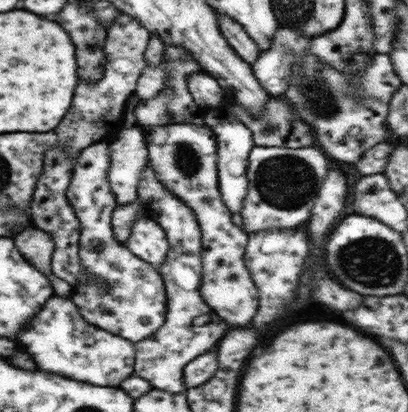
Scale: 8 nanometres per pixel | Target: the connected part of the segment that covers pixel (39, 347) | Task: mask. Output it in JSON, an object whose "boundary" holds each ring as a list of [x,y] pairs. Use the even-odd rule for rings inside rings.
{"boundary":[[[55,295],[48,298],[32,325],[26,325],[24,333],[18,337],[24,345],[28,345],[28,353],[36,361],[38,369],[48,373],[100,387],[120,387],[122,379],[134,373],[134,345],[122,337],[106,333],[104,329],[88,325],[80,317],[71,298]]]}

